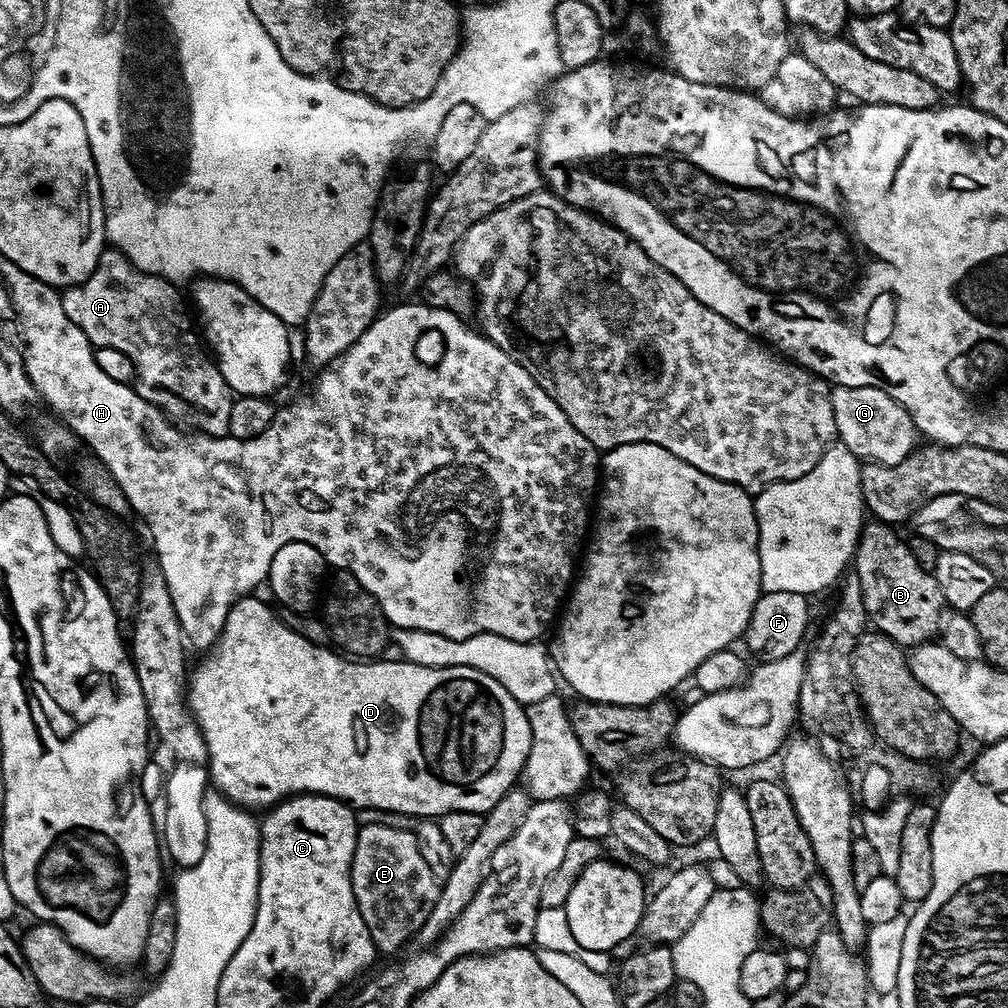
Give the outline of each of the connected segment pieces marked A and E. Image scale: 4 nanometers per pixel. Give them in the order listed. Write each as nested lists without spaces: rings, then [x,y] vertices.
[[[109,247],[100,255],[100,264],[94,270],[94,274],[90,274],[86,282],[74,288],[63,289],[60,301],[66,314],[80,327],[82,334],[86,334],[93,346],[122,350],[122,354],[130,358],[141,389],[165,392],[166,395],[181,400],[186,407],[200,412],[200,424],[204,427],[201,429],[207,435],[227,436],[234,393],[229,388],[226,378],[222,378],[215,359],[206,351],[198,332],[196,337],[196,332],[192,329],[192,320],[184,309],[184,300],[176,288],[179,287],[173,281],[163,280],[161,276],[138,270],[117,248]]]
[[[391,823],[388,824],[368,824],[359,829],[356,833],[356,845],[354,846],[354,858],[352,859],[352,889],[354,890],[354,898],[358,910],[362,914],[362,922],[366,922],[366,930],[370,932],[370,938],[374,942],[377,953],[396,952],[408,939],[415,937],[420,931],[420,927],[426,923],[429,914],[434,910],[436,899],[440,896],[441,885],[434,878],[434,874],[430,874],[430,866],[426,866],[426,861],[422,859],[422,850],[418,850],[418,842],[416,841],[415,831],[407,832],[406,830],[398,830]]]

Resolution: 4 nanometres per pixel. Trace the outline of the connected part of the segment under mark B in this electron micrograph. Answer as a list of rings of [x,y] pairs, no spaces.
[[[868,522],[861,527],[860,541],[856,543],[854,557],[854,569],[856,568],[856,580],[864,611],[867,619],[874,623],[875,631],[889,636],[894,643],[901,646],[915,646],[929,643],[939,633],[940,613],[945,611],[944,595],[940,593],[940,587],[935,575],[929,569],[923,568],[908,549],[907,539],[896,537],[897,529],[888,523]]]

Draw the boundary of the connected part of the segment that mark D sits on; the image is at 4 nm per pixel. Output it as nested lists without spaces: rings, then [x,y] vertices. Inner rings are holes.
[[[249,594],[229,608],[220,637],[205,655],[209,656],[196,669],[191,669],[186,680],[187,708],[200,728],[208,768],[212,771],[213,782],[216,783],[213,784],[215,791],[221,792],[231,804],[237,804],[245,810],[271,810],[281,800],[311,794],[342,800],[356,810],[377,808],[380,812],[392,812],[391,814],[396,816],[439,818],[451,812],[487,814],[507,792],[513,791],[515,784],[512,783],[515,780],[517,783],[524,771],[524,762],[530,752],[532,731],[525,705],[508,695],[506,687],[500,682],[481,670],[471,669],[470,666],[431,668],[403,658],[372,658],[367,662],[360,658],[349,658],[324,644],[310,642],[302,638],[302,634],[288,629],[281,617],[276,612],[272,613],[258,597],[259,595]]]

